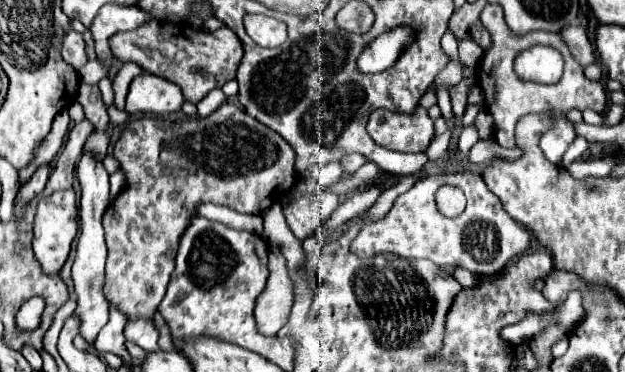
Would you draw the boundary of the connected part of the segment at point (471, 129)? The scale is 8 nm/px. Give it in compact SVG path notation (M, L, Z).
M472 124L463 129L463 132L459 138L458 148L464 153L468 154L472 146L479 140L478 133L476 131L475 125Z

